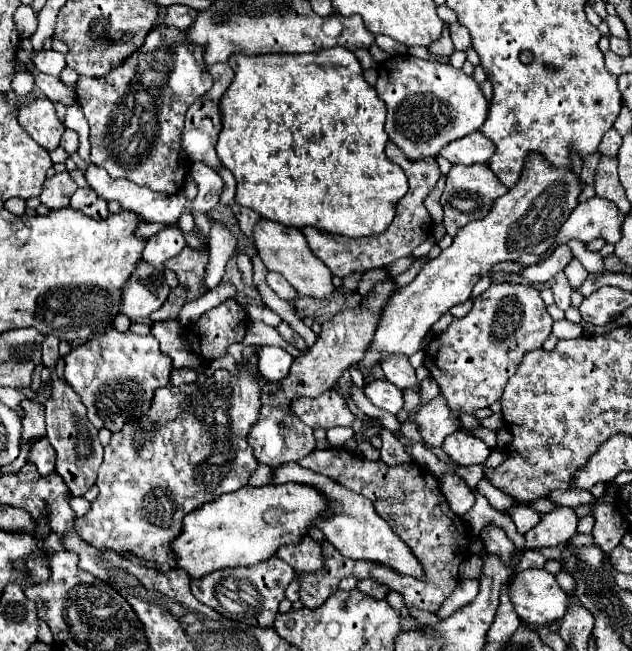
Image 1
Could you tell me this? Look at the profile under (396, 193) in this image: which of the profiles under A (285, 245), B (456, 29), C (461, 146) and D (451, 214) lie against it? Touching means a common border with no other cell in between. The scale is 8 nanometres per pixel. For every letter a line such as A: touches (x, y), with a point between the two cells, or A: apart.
A: touches (281, 223)
B: apart
C: apart
D: apart

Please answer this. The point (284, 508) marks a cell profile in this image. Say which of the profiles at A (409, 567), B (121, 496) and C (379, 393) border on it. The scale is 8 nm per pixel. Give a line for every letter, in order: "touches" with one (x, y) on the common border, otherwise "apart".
A: touches (313, 487)
B: touches (196, 509)
C: apart

